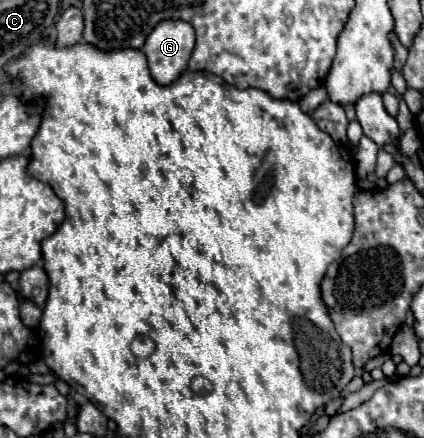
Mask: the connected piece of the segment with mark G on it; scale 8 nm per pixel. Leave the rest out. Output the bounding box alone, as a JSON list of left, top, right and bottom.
[142,20,196,86]

